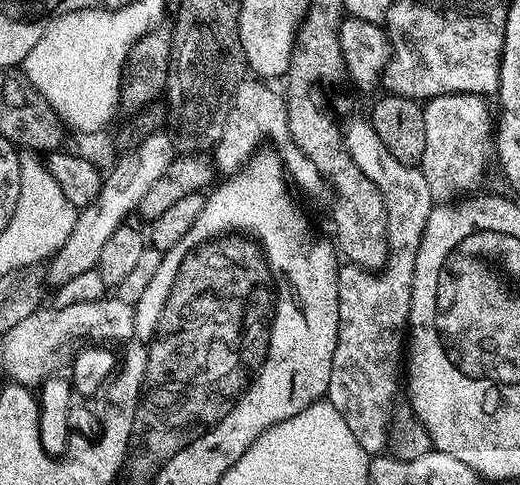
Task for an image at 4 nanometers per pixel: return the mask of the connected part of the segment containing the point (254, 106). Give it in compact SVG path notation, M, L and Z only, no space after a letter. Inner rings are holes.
M244 80L237 88L231 101L229 116L225 120L225 132L221 132L221 140L213 151L213 166L225 174L239 174L252 161L251 153L262 144L266 138L275 142L287 142L287 103L284 95L274 90L274 85L263 80ZM255 81L255 82L251 82Z

